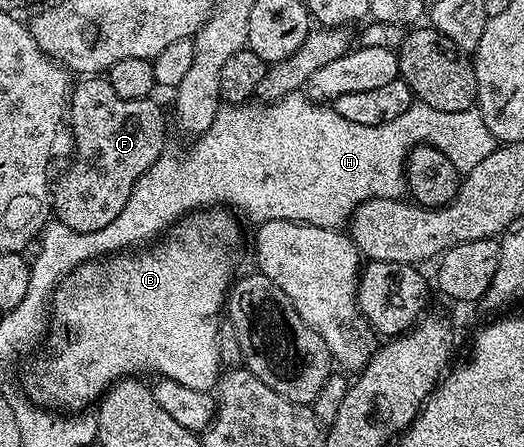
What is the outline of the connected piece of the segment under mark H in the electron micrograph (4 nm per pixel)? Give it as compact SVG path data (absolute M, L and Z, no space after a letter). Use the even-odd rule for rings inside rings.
M304 93L287 95L276 103L252 106L221 106L210 129L206 129L206 133L199 135L193 142L196 144L189 149L188 155L181 159L171 153L161 155L157 163L150 165L150 169L146 169L146 173L138 177L138 181L134 181L130 201L126 201L122 213L118 213L118 217L114 217L114 221L110 221L106 229L98 229L94 233L78 233L59 221L49 222L45 226L38 239L40 252L37 253L36 260L33 258L30 263L30 293L26 293L28 343L35 348L38 340L45 334L46 312L50 307L52 292L74 268L109 253L139 248L145 241L155 240L161 233L167 232L177 219L201 205L235 209L241 216L244 214L252 225L281 219L318 225L322 229L340 229L351 220L352 214L363 203L369 203L371 199L399 199L405 194L404 162L416 147L427 145L441 151L450 165L454 165L454 169L461 173L474 169L478 161L486 161L486 157L490 157L494 149L490 129L486 129L486 121L482 121L479 110L476 109L442 113L442 109L430 109L430 105L416 101L410 109L406 109L406 113L394 117L394 121L386 121L382 125L354 125L354 121L346 121L346 117L338 114L335 106L313 103Z

